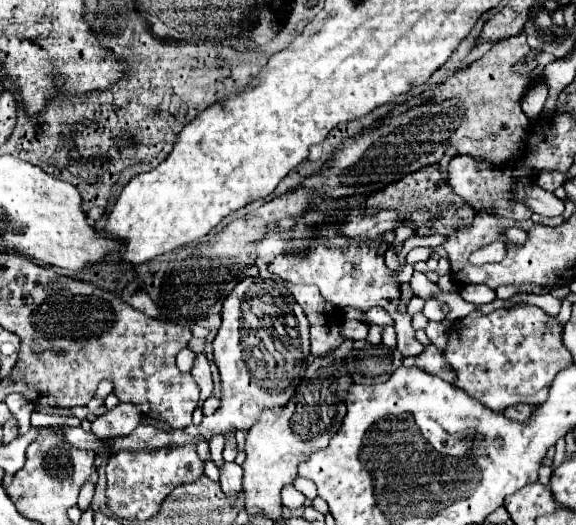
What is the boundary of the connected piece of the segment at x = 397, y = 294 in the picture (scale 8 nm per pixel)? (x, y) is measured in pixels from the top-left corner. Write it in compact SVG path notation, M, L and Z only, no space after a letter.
M335 210L331 214L335 218L335 224L319 226L317 236L313 238L313 246L307 254L289 254L289 256L277 256L269 264L269 272L275 276L283 278L289 284L315 284L321 290L321 296L331 302L333 306L345 308L353 306L359 310L369 310L371 306L381 306L391 314L395 320L395 330L397 330L397 348L403 352L403 356L419 356L423 352L423 344L417 342L415 330L411 326L411 316L403 316L397 312L399 300L401 300L401 288L393 280L391 270L385 266L383 256L377 256L377 246L381 240L393 242L395 234L387 232L383 234L377 242L373 244L355 244L349 242L349 238L339 236L341 230L341 220L347 218L347 210Z

